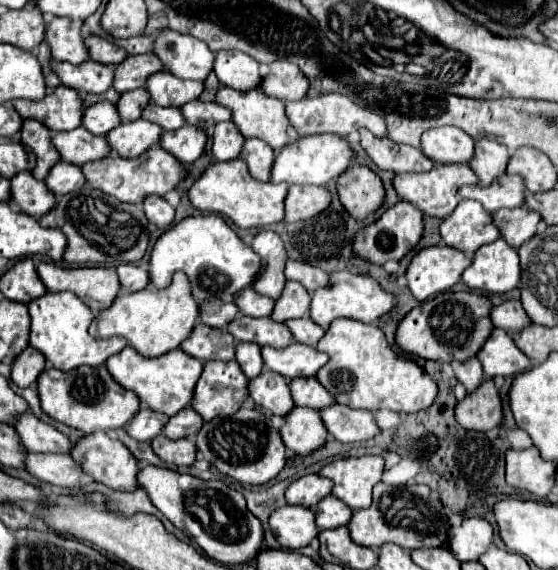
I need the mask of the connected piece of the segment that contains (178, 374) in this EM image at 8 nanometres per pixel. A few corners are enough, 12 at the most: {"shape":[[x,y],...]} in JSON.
{"shape":[[131,345],[107,361],[119,385],[169,417],[193,401],[203,361]]}

